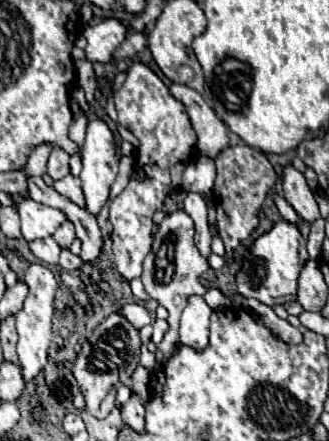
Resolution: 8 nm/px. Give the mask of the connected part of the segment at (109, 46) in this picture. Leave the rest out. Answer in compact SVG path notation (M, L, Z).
M106 18L96 26L84 28L86 44L86 58L90 62L110 62L112 52L124 42L128 28L118 18Z

